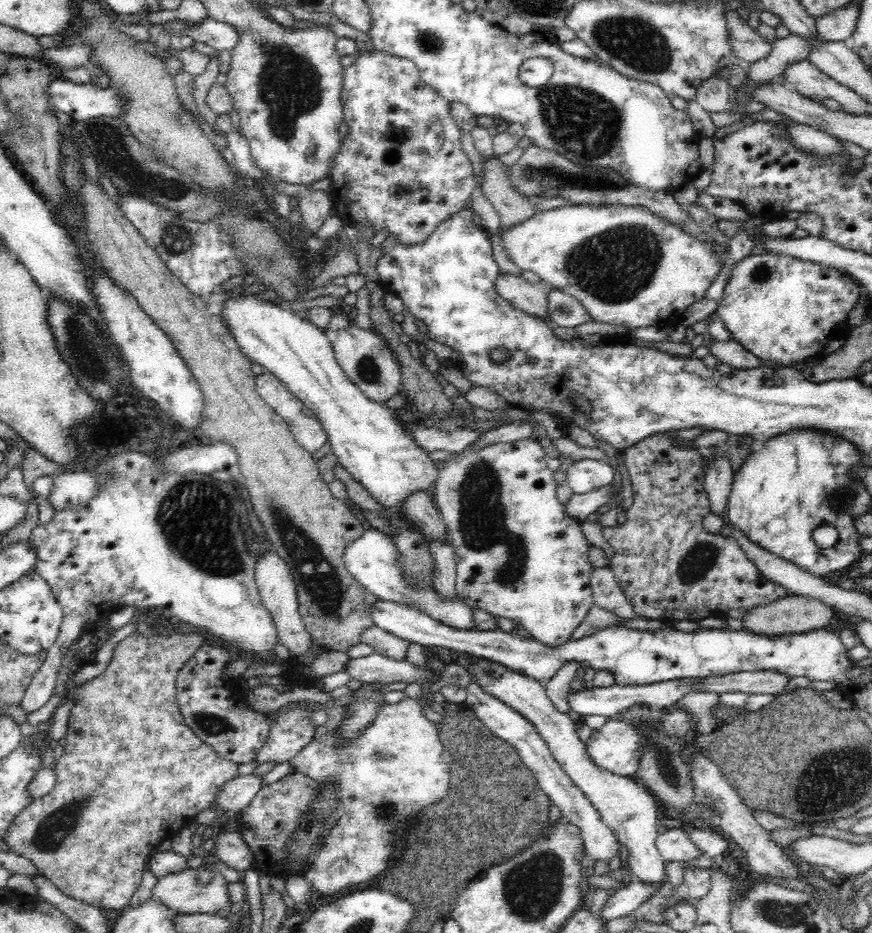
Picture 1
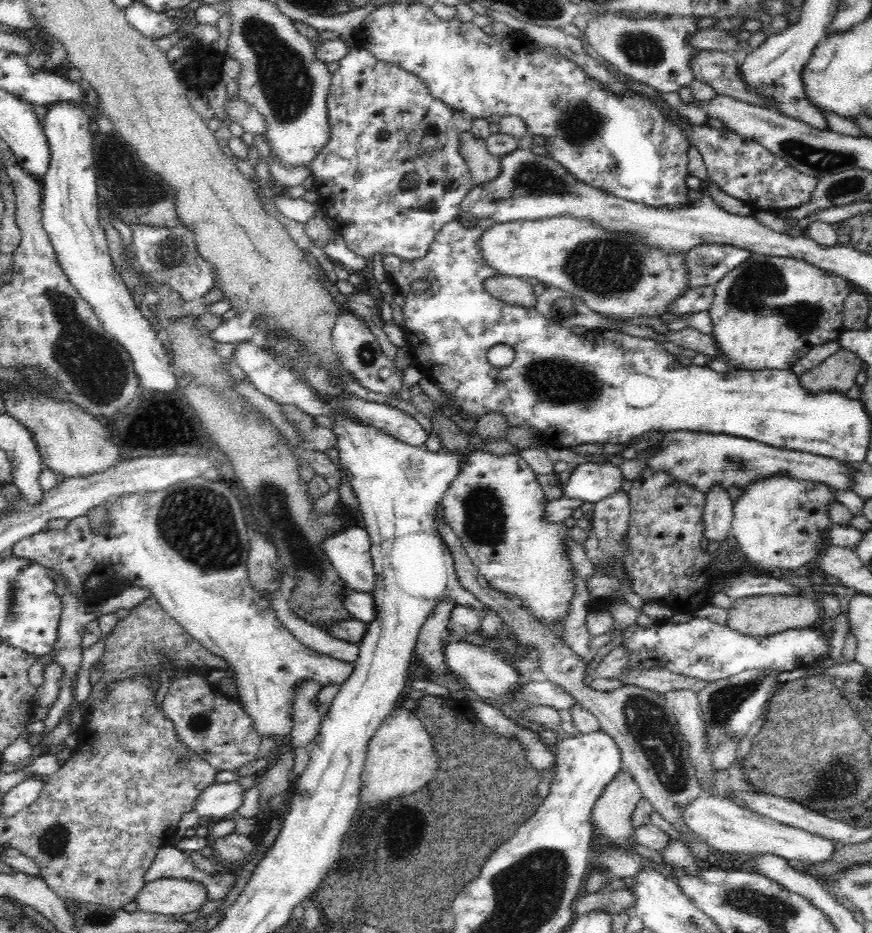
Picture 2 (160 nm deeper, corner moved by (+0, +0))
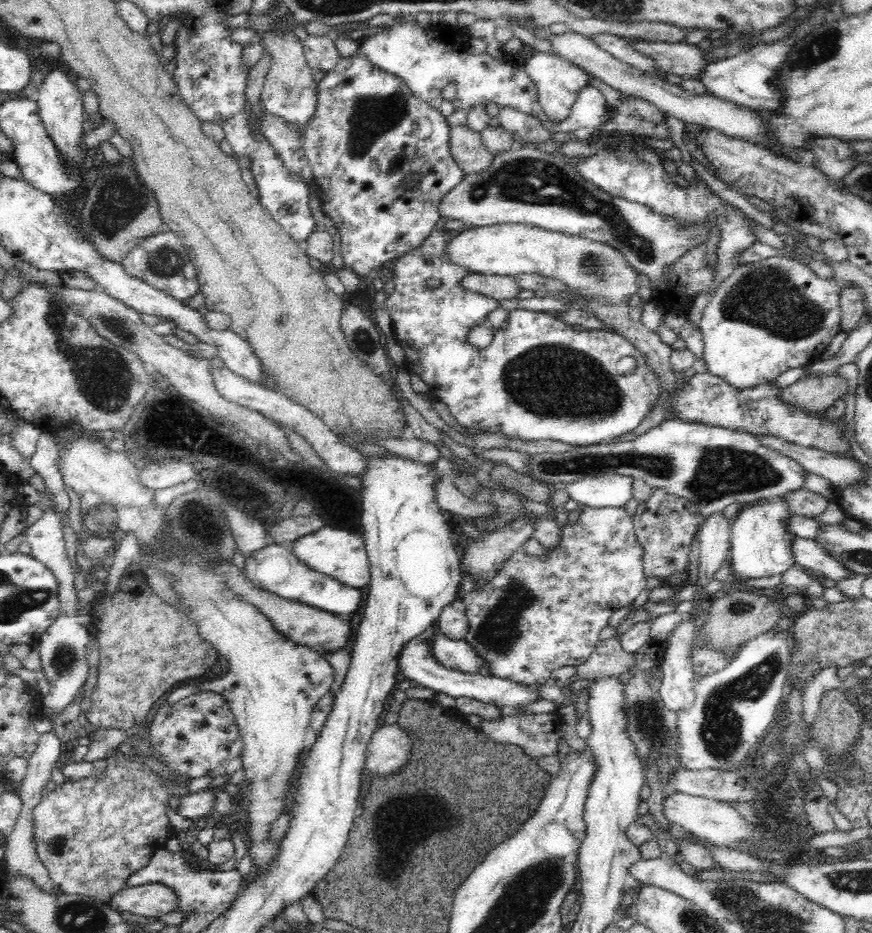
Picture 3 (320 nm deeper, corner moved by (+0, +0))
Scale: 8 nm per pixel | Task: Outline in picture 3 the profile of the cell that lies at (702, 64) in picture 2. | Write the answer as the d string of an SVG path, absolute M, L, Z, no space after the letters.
M623 38L627 44L652 60L666 73L676 74L684 79L696 79L698 72L708 64L702 50L686 43L658 43L643 38Z

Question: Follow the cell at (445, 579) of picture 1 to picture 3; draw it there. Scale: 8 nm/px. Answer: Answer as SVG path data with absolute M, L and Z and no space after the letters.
M436 626L427 628L422 634L415 636L400 648L398 660L396 660L396 671L401 679L411 681L412 686L431 688L436 693L444 692L452 698L470 698L486 704L502 704L502 706L522 706L532 700L538 700L538 685L522 685L510 680L502 680L496 676L490 676L486 673L459 673L446 668L430 655L428 640L436 631Z

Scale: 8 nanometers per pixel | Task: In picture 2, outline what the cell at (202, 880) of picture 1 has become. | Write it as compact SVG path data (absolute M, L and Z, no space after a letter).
M174 879L145 884L133 899L140 912L174 917L198 911L206 902L204 886Z

